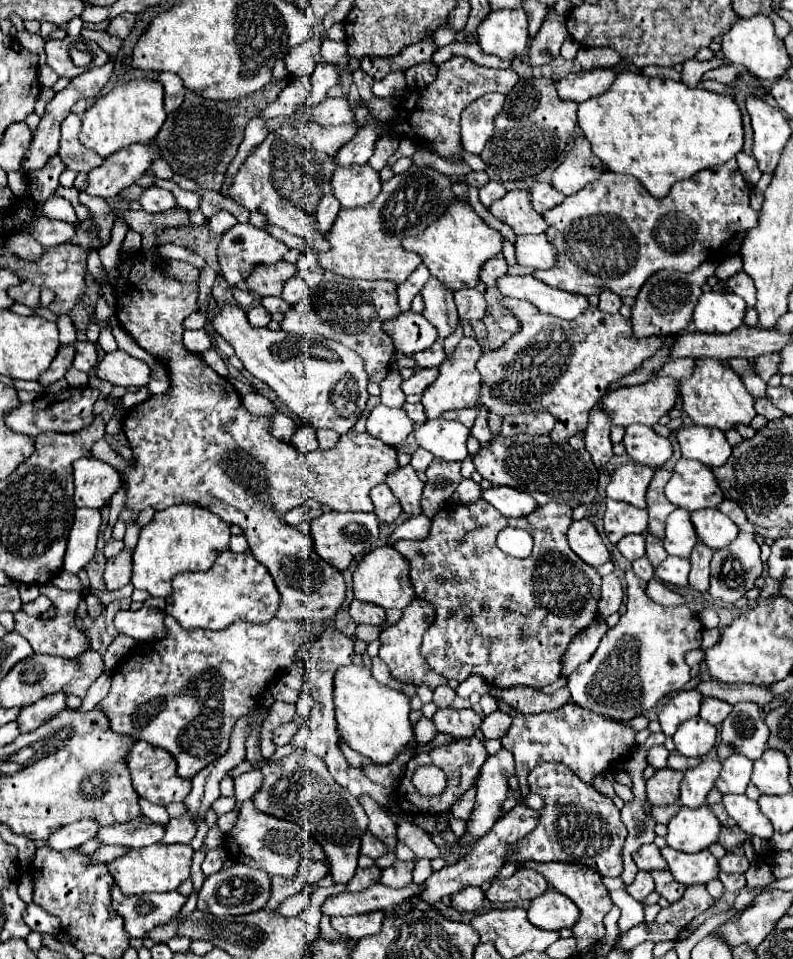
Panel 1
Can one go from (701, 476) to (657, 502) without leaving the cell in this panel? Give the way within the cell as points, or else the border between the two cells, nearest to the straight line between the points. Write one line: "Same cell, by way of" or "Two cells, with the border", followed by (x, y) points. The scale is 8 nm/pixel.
Two cells, with the border (673, 470), (672, 477), (666, 484), (665, 493), (668, 500), (677, 507)

